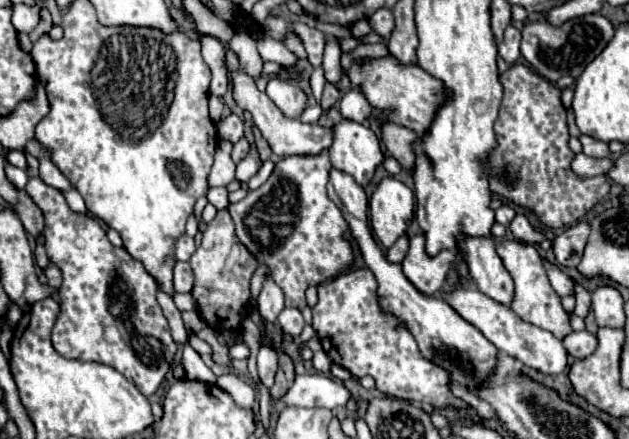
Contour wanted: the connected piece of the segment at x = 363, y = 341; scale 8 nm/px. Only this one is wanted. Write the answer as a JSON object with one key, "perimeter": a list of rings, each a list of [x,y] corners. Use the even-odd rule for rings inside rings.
{"perimeter":[[[354,269],[342,273],[328,283],[318,285],[318,303],[314,305],[314,329],[328,357],[346,367],[354,377],[372,375],[376,379],[376,389],[388,397],[406,399],[412,403],[432,405],[432,407],[466,407],[464,401],[456,399],[448,389],[448,375],[442,367],[426,361],[414,337],[406,327],[398,325],[396,317],[380,311],[376,303],[376,279],[368,269]]]}

